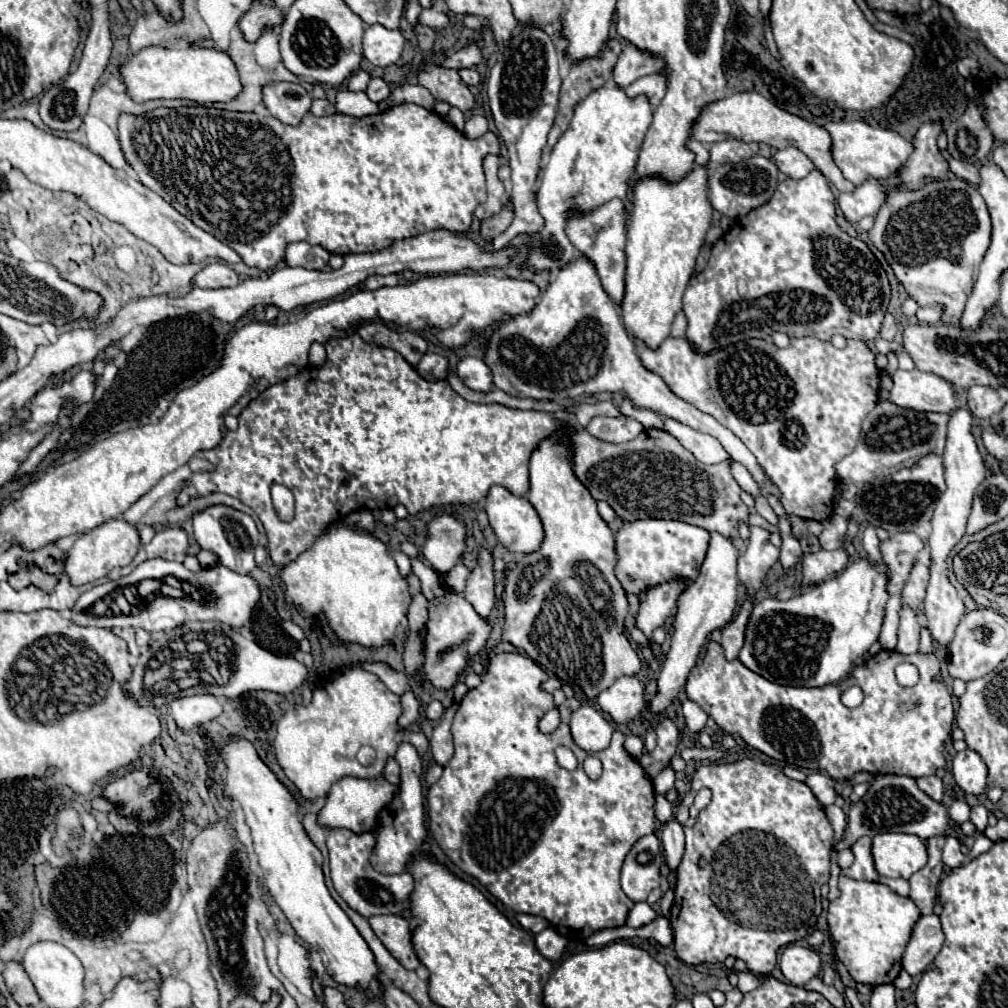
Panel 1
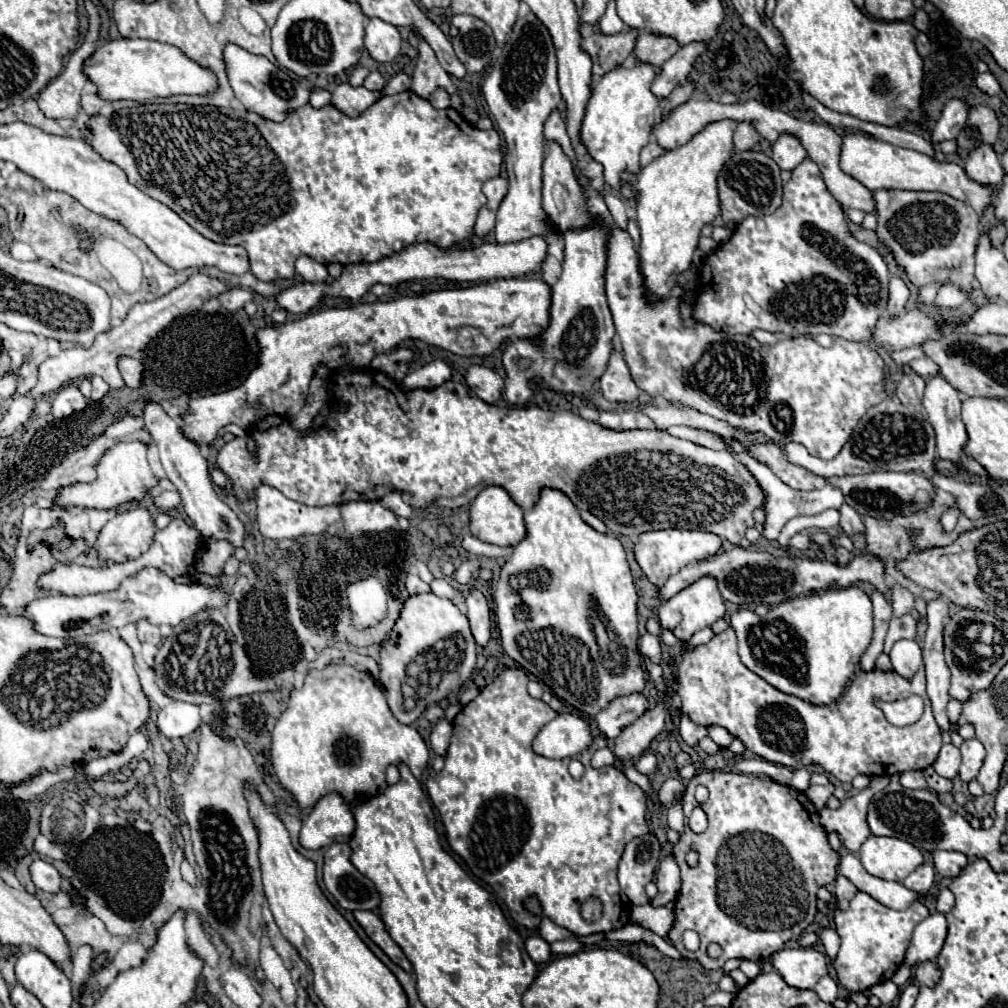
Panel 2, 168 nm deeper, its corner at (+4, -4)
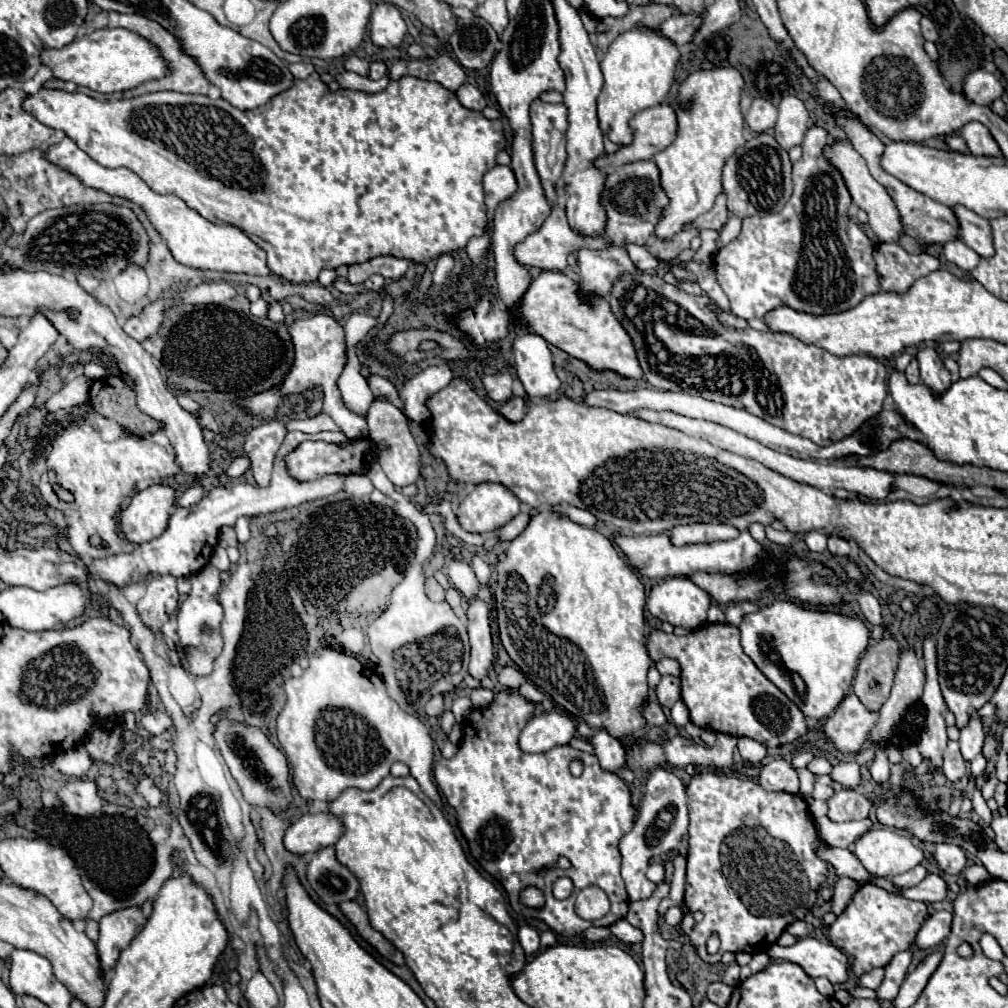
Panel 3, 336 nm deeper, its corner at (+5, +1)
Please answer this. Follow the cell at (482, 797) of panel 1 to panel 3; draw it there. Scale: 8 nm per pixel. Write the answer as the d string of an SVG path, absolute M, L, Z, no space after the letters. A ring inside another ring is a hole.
M510 688L510 690L496 692L494 700L486 708L472 710L468 718L462 722L464 736L458 744L458 752L450 760L442 758L434 764L434 780L444 800L448 802L450 808L454 808L458 816L458 828L468 840L472 858L492 878L496 878L504 886L512 910L522 914L524 918L536 918L544 922L550 930L562 936L576 936L584 928L590 928L592 924L610 926L616 920L624 918L628 912L628 894L620 878L618 842L626 832L630 832L636 818L636 806L632 804L628 784L618 774L602 770L594 754L574 750L570 746L554 748L546 754L522 752L518 746L518 736L526 726L526 722L534 716L534 710L536 710L536 704L526 696L522 696L518 690ZM572 758L580 758L584 764L584 772L580 778L574 778L568 770L568 764ZM558 856L566 856L572 866L568 870L558 868L556 866ZM562 876L574 882L574 894L566 900L556 900L552 896L552 884ZM526 886L536 886L544 892L546 896L544 908L534 910L518 902L518 892ZM586 886L600 886L608 894L610 914L594 922L586 922L580 916L576 916L574 898L576 898L576 892Z

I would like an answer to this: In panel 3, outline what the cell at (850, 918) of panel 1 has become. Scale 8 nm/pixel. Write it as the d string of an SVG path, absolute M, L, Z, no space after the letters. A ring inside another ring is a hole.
M864 884L842 916L828 928L830 942L850 956L850 970L854 976L862 976L874 968L886 966L898 952L908 950L922 922L926 920L926 904L908 900L900 894L890 894L874 884Z

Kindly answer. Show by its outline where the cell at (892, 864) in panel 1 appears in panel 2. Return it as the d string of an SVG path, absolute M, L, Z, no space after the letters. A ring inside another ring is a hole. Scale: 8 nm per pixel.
M871 835L861 845L859 859L871 875L901 883L915 867L923 863L923 853L907 841Z

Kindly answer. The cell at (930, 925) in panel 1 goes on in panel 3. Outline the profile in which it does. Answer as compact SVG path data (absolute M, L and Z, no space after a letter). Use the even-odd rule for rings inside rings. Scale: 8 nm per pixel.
M938 910L932 916L928 916L922 924L922 928L916 934L916 946L920 950L936 948L940 946L948 934L950 934L950 924L952 924L952 914L946 910Z

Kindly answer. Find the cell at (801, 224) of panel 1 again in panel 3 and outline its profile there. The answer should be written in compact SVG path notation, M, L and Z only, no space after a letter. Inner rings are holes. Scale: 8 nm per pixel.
M810 128L804 136L802 142L802 158L794 164L792 168L792 182L794 182L794 192L792 198L786 202L786 206L780 212L774 214L766 214L766 216L748 216L742 220L742 232L736 240L732 240L730 244L726 244L724 248L718 250L716 258L714 258L714 272L716 272L716 280L720 284L720 288L724 290L726 296L730 296L730 310L746 320L752 318L764 318L768 312L780 308L780 306L790 306L796 312L806 312L812 316L826 316L826 314L838 314L844 310L850 310L854 306L858 306L866 296L872 296L876 292L880 292L880 280L878 280L878 272L876 272L876 262L874 262L874 246L868 240L868 236L858 228L856 222L852 222L848 218L848 206L850 206L850 194L846 192L846 184L842 184L842 176L838 176L838 170L834 166L830 166L824 156L822 156L822 148L830 142L830 136L826 130L822 128Z

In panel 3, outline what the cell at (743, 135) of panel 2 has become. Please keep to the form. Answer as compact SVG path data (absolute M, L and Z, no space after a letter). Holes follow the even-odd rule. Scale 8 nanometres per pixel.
M754 98L748 114L744 116L744 122L746 122L746 128L750 132L762 134L762 132L768 132L774 128L776 116L778 116L778 110L768 100Z

